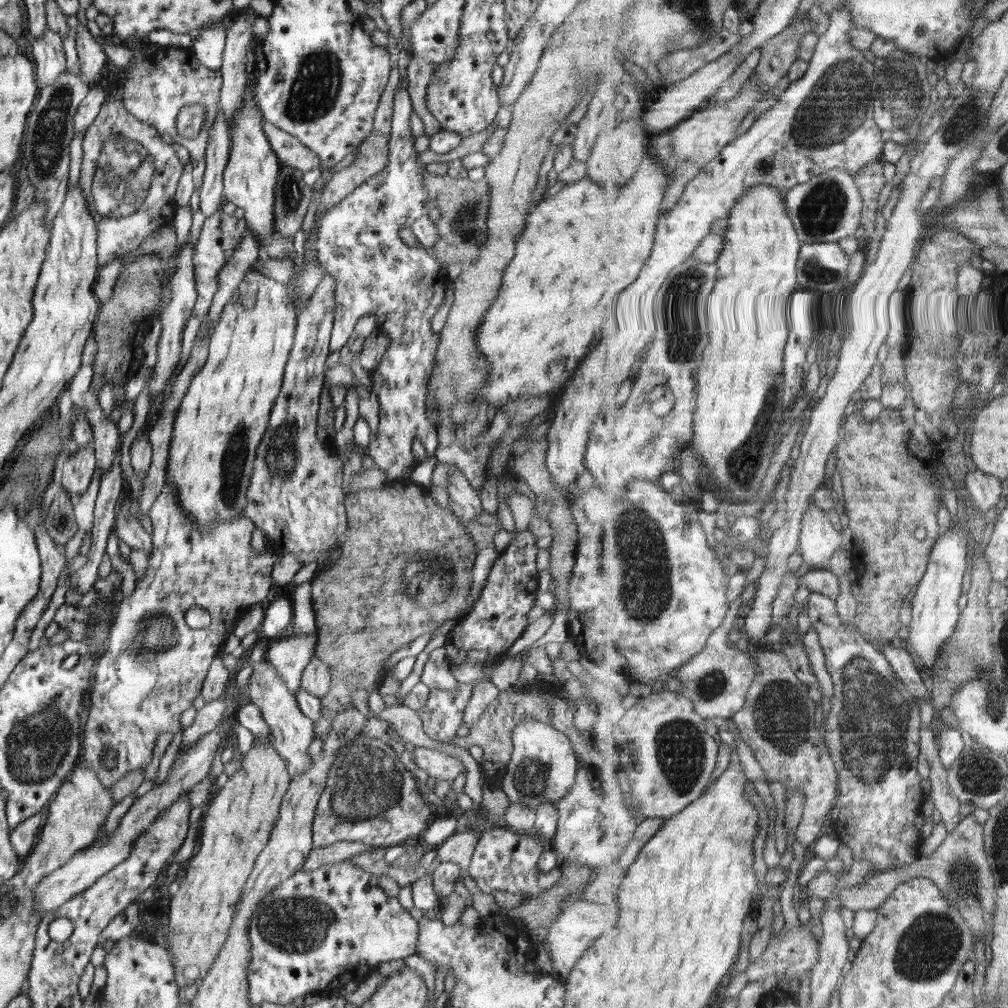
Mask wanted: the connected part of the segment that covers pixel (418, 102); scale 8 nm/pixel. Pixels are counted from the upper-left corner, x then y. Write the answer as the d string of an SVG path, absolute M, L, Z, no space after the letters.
M424 55L410 56L407 74L409 80L408 92L413 110L424 123L425 135L428 137L442 130L440 122L428 111L425 99L427 85L431 80L433 69L432 59L424 57Z

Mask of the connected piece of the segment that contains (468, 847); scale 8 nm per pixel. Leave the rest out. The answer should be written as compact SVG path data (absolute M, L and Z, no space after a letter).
M467 828L448 837L437 849L436 864L454 862L459 865L459 878L465 878L470 867L473 850L478 843L478 834Z

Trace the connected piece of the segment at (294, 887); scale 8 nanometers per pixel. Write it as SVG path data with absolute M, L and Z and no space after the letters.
M338 862L337 864L320 865L317 869L296 871L294 875L282 881L278 887L274 887L266 897L262 899L259 907L256 907L251 915L248 926L248 938L250 938L250 965L248 965L248 1002L251 1006L260 1006L262 1002L280 1004L286 1006L300 996L307 994L329 994L336 990L342 990L348 982L357 984L363 982L378 966L379 962L398 960L416 953L419 934L419 922L414 920L408 911L402 907L398 898L387 895L378 884L378 877L371 872L360 868L350 862Z

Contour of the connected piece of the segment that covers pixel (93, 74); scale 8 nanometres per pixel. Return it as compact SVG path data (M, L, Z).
M81 22L76 27L76 50L80 59L82 79L91 86L100 78L100 69L104 66L107 56L98 40Z

